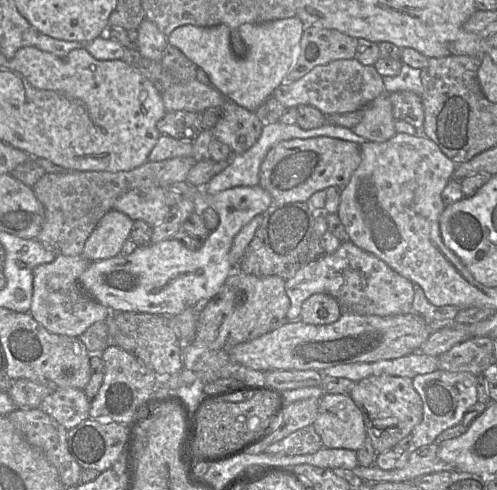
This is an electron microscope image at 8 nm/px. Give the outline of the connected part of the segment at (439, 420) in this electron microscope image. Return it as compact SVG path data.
M437 369L430 373L416 375L412 381L423 403L422 420L410 433L413 448L435 442L441 432L460 423L466 410L478 402L477 376L470 372Z

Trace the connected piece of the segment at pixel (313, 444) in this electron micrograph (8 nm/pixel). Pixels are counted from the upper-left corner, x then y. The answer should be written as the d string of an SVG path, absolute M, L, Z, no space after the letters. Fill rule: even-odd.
M308 425L270 444L264 452L269 454L302 455L313 454L322 447L321 437L313 425Z

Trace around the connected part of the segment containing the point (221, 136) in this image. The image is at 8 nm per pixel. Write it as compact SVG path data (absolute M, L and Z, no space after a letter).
M227 100L223 115L211 130L214 138L227 144L235 154L251 148L260 138L264 125L254 112Z

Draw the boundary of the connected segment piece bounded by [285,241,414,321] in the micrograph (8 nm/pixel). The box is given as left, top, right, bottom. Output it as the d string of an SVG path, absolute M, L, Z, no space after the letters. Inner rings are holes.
M342 242L340 247L323 259L309 262L285 281L285 291L290 299L287 320L300 320L303 302L313 294L333 296L342 312L358 315L392 316L412 311L414 283L391 269L374 254L357 247L353 242Z

